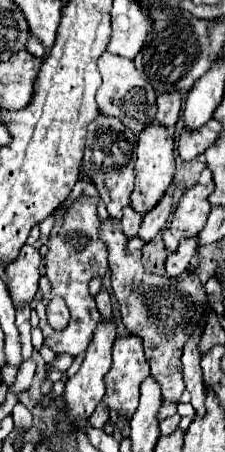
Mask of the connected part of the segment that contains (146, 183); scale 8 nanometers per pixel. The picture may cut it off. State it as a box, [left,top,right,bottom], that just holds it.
[131,123,175,213]

